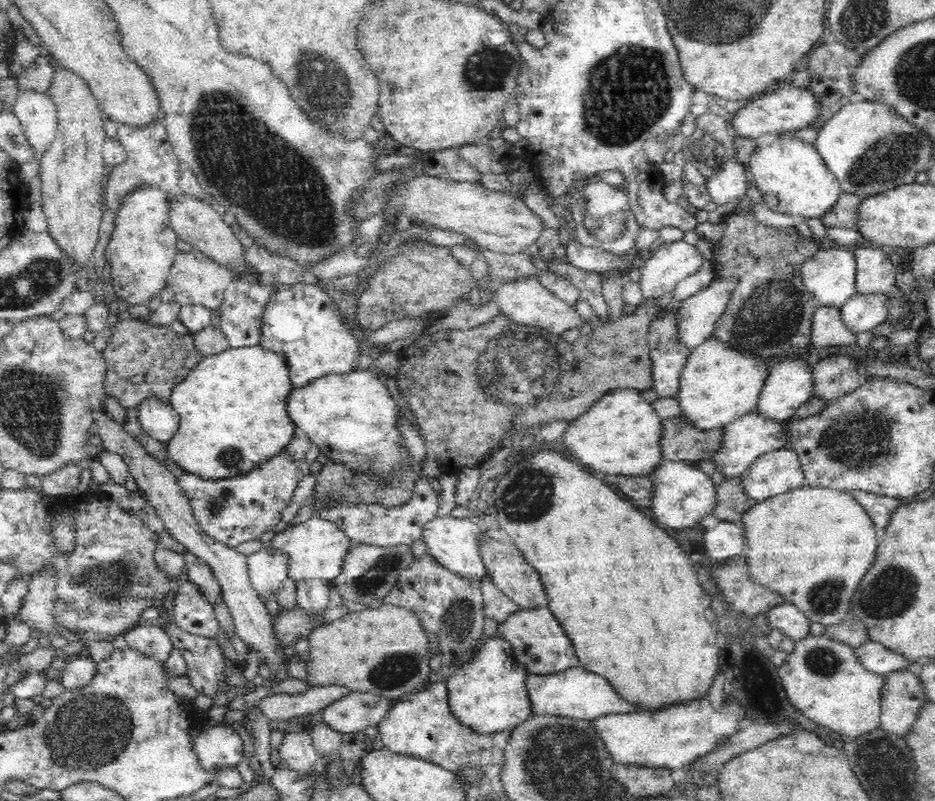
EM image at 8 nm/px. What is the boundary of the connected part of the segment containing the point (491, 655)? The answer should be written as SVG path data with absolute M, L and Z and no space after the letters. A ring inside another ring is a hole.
M504 635L483 637L474 656L456 669L446 680L450 689L450 705L454 713L478 731L499 731L524 724L534 716L528 678L530 669L514 655L514 645Z

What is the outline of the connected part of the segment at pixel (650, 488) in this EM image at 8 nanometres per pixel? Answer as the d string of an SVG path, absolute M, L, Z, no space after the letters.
M606 474L604 481L618 491L624 490L624 494L628 494L634 502L640 502L640 506L644 506L644 511L651 514L654 508L654 496L656 496L656 481L652 477Z

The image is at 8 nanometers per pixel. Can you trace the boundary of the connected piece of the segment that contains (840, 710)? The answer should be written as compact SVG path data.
M827 633L820 637L810 635L796 642L796 648L788 661L780 667L780 677L782 677L782 683L786 687L786 695L790 702L800 707L816 723L836 730L845 739L866 734L881 726L882 690L886 686L886 676L887 674L876 673L868 669L858 649L852 643L834 637L830 638Z

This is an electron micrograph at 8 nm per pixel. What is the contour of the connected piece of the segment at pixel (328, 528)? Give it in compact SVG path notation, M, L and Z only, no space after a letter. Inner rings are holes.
M312 516L306 522L288 527L276 534L270 542L276 547L282 547L290 553L290 578L324 578L329 582L338 579L344 571L344 562L356 542L350 539L348 533L334 521L324 517Z

